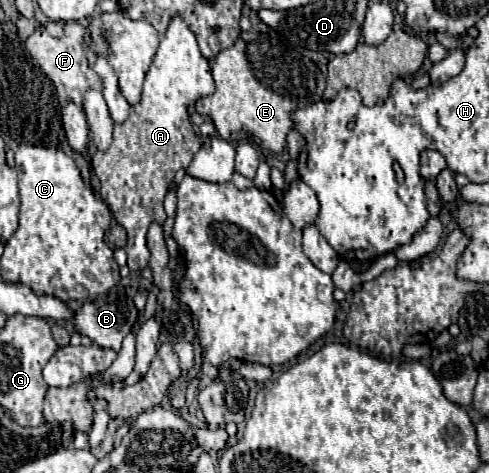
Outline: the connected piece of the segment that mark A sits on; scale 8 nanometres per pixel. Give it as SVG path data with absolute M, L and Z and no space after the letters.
M174 17L146 73L140 103L132 107L126 123L114 125L114 141L110 149L92 157L94 173L102 183L100 197L128 233L124 249L128 253L128 269L132 273L142 271L148 265L150 251L146 247L146 233L150 223L162 225L166 221L162 203L174 173L190 165L192 157L202 147L192 129L188 107L210 93L214 93L210 63L202 57L196 37L188 25L180 17Z

